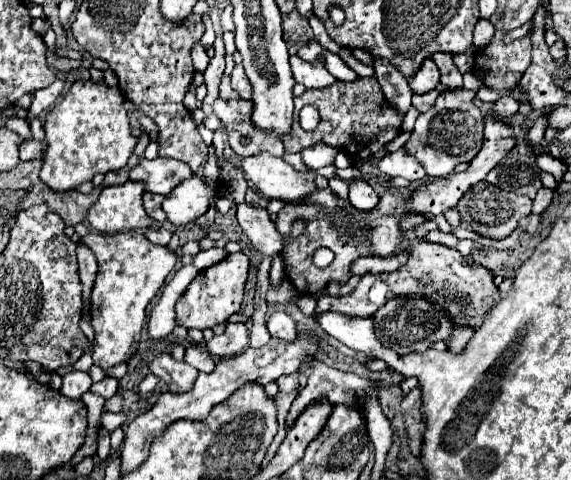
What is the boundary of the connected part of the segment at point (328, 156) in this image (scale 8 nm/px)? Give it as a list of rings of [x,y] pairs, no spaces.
[[[318,142],[302,150],[301,157],[310,170],[318,170],[332,164],[338,152],[340,152],[340,148]]]

